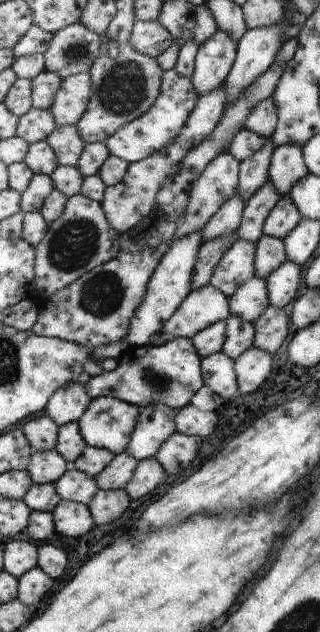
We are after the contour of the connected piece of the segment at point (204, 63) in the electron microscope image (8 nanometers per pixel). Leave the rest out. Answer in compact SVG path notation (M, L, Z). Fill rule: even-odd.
M217 29L211 38L199 45L191 80L199 96L219 90L233 66L238 43Z

